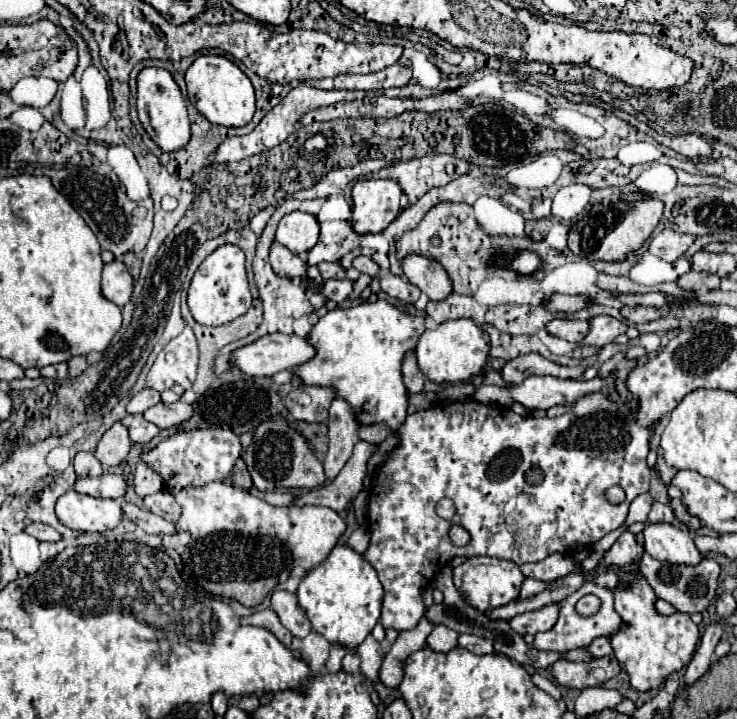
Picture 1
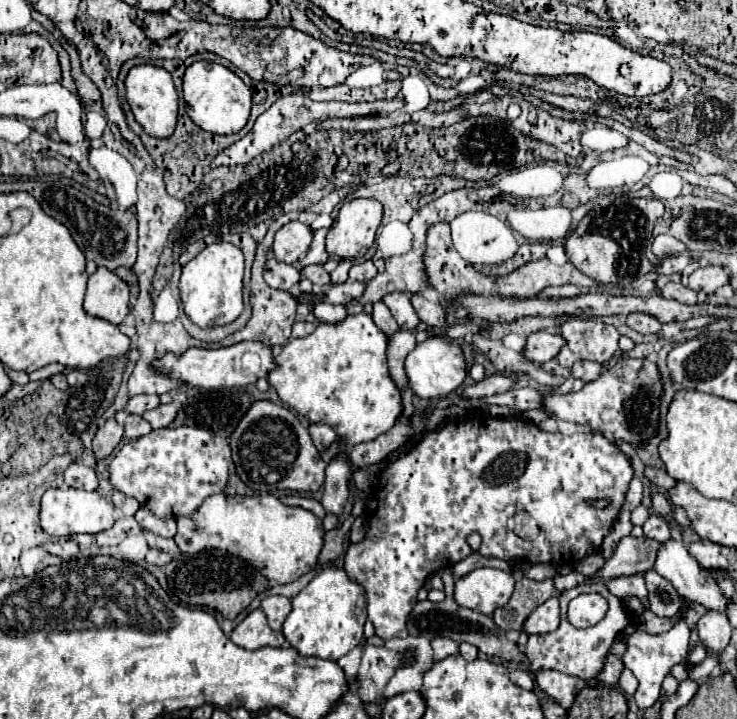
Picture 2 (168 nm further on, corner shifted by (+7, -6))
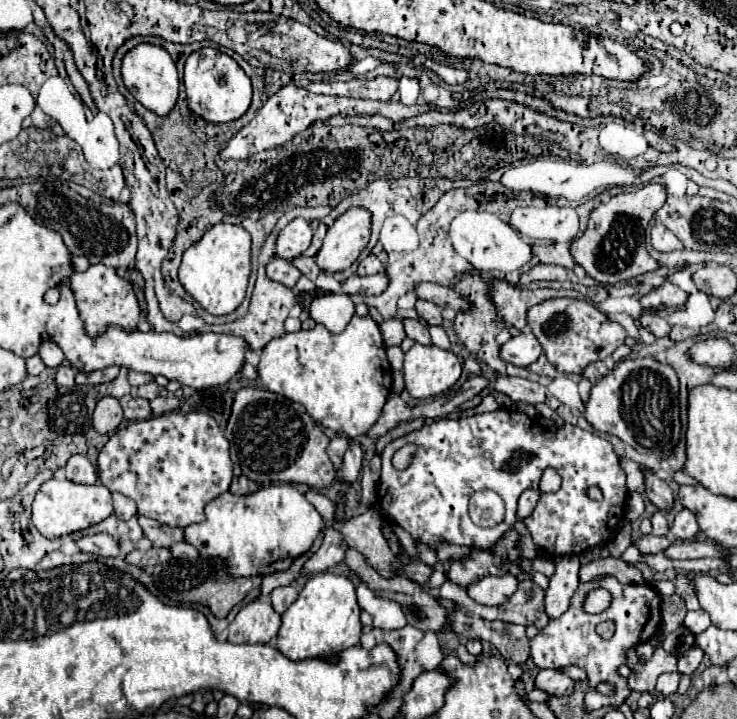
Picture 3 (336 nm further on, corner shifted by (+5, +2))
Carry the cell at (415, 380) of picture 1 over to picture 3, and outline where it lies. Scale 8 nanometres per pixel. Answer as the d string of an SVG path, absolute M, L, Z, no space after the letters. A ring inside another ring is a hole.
M388 347L386 353L388 353L390 367L392 367L394 371L400 371L400 369L402 369L402 361L404 361L404 351L402 351L400 347Z

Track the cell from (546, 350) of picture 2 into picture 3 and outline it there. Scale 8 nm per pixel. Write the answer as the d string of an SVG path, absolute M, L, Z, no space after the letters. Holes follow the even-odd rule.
M520 333L500 345L500 359L518 367L528 367L540 357L542 349L532 333Z

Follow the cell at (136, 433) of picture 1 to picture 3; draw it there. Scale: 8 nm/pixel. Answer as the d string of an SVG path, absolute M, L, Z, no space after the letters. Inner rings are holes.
M140 397L130 399L130 401L128 401L128 405L124 407L124 417L126 417L128 421L148 419L150 415L152 415L152 411L150 411L150 403L148 403L146 399L140 399Z

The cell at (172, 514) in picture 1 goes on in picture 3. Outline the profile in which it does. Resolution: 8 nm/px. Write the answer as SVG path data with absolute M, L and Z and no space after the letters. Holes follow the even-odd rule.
M138 517L140 527L144 535L152 541L154 547L166 547L170 549L174 543L184 541L184 531L182 529L168 529L166 525L160 525L158 521L152 521L148 517Z

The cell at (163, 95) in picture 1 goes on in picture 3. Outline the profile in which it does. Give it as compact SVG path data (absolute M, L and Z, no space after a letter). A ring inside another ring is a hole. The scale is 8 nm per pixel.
M138 43L134 49L130 49L122 59L122 79L126 89L134 95L134 99L140 101L146 109L154 111L156 115L168 115L172 105L176 105L178 97L176 63L168 55L168 51L160 45Z

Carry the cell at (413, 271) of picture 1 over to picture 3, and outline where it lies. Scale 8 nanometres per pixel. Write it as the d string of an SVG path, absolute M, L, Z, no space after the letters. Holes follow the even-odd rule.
M416 301L416 311L418 311L418 317L422 321L426 321L428 325L440 325L442 323L440 307L432 305L430 301Z

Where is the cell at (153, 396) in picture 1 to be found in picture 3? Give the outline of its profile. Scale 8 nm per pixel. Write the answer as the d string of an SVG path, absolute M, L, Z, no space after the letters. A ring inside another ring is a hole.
M152 381L152 383L148 383L148 385L142 385L142 387L138 389L138 395L140 395L140 397L144 397L144 399L150 399L150 401L152 401L152 399L156 399L160 393L162 393L162 395L166 395L168 391L166 391L164 387L160 387L158 383L154 383L154 381Z

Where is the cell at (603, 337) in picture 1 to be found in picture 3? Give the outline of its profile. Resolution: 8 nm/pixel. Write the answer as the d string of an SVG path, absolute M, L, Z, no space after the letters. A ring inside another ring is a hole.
M548 299L528 309L526 321L542 345L544 355L560 373L578 373L586 369L592 361L606 359L612 351L624 343L624 327L610 321L598 307L582 299Z

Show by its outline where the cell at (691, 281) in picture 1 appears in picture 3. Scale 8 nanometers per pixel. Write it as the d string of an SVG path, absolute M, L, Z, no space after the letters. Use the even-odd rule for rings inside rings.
M662 283L658 289L650 291L648 295L644 295L644 297L640 299L640 307L642 307L642 313L660 311L660 309L664 309L664 307L684 307L686 297L688 297L688 295L686 295L678 285Z

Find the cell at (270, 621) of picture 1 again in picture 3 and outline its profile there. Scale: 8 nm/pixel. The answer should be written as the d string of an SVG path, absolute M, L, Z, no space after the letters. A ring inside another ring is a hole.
M256 599L240 609L228 627L230 643L268 643L276 637L282 625L280 615L272 609L270 601Z

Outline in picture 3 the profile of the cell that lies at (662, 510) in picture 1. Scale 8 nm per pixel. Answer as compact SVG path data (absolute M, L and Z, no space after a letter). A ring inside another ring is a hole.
M662 511L654 513L654 517L652 517L652 527L654 527L654 529L652 529L652 535L662 537L662 535L668 533L668 521L666 521L666 517L664 517Z

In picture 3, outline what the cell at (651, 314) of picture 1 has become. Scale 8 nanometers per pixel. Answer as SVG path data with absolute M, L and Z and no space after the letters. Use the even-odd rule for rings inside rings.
M644 313L640 317L640 325L656 337L666 337L670 333L670 323L660 313Z

